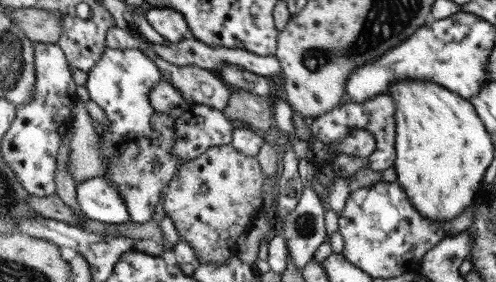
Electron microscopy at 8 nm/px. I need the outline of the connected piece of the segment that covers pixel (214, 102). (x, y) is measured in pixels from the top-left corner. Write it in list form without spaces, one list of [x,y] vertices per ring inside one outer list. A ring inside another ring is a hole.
[[[143,44],[139,51],[159,67],[161,79],[169,81],[189,105],[205,105],[223,111],[229,102],[233,90],[217,77],[215,71],[173,65],[159,58],[151,48],[147,48],[147,44]]]

